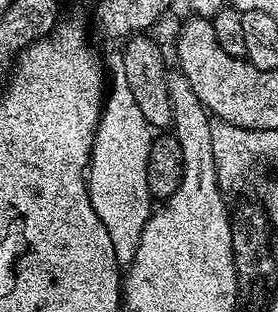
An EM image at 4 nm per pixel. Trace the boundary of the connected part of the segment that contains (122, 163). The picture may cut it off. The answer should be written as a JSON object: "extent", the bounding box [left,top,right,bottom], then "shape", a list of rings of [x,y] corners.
{"extent":[86,38,152,266],"shape":[[[114,38],[107,41],[104,64],[108,69],[108,91],[102,101],[102,113],[94,131],[94,144],[90,148],[86,189],[92,210],[96,210],[96,218],[104,222],[104,230],[108,230],[108,238],[112,238],[112,250],[116,250],[119,265],[129,266],[152,211],[152,197],[148,190],[148,150],[152,129],[140,106],[136,106],[132,90],[128,90],[123,45]]]}

